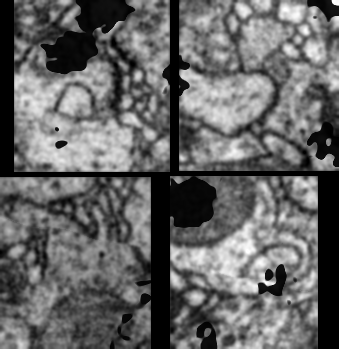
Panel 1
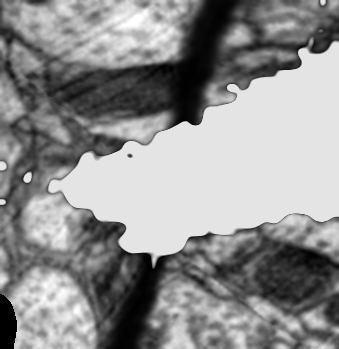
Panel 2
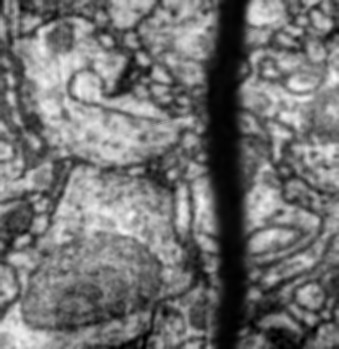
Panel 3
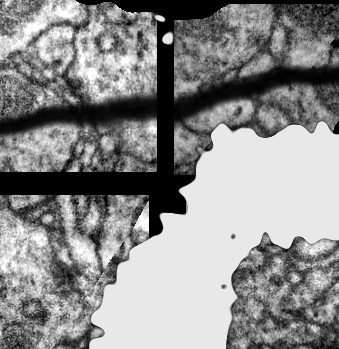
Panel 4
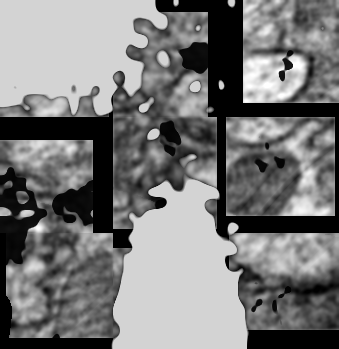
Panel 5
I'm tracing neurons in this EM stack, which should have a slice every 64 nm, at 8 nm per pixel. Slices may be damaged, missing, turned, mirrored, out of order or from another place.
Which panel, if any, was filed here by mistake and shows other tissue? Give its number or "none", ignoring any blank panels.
2

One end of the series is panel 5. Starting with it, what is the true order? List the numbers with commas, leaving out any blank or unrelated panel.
5, 3, 1, 4

